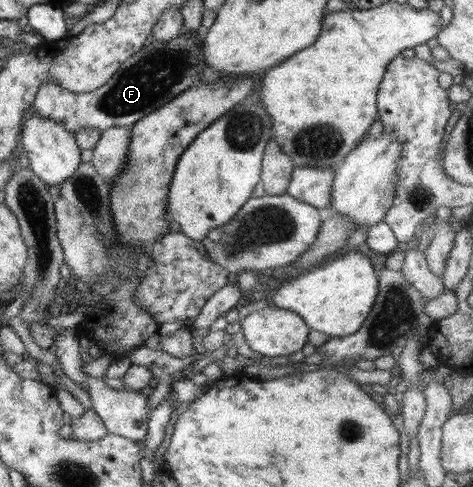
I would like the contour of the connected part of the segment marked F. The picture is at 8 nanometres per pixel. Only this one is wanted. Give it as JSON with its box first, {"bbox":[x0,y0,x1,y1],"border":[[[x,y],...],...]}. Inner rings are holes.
{"bbox":[30,31,203,134],"border":[[[183,31],[170,41],[149,40],[114,73],[103,87],[89,93],[74,94],[58,83],[42,83],[30,113],[56,120],[74,134],[78,129],[98,129],[101,133],[112,127],[132,128],[137,119],[164,107],[180,93],[200,83],[203,69],[203,31]]]}

